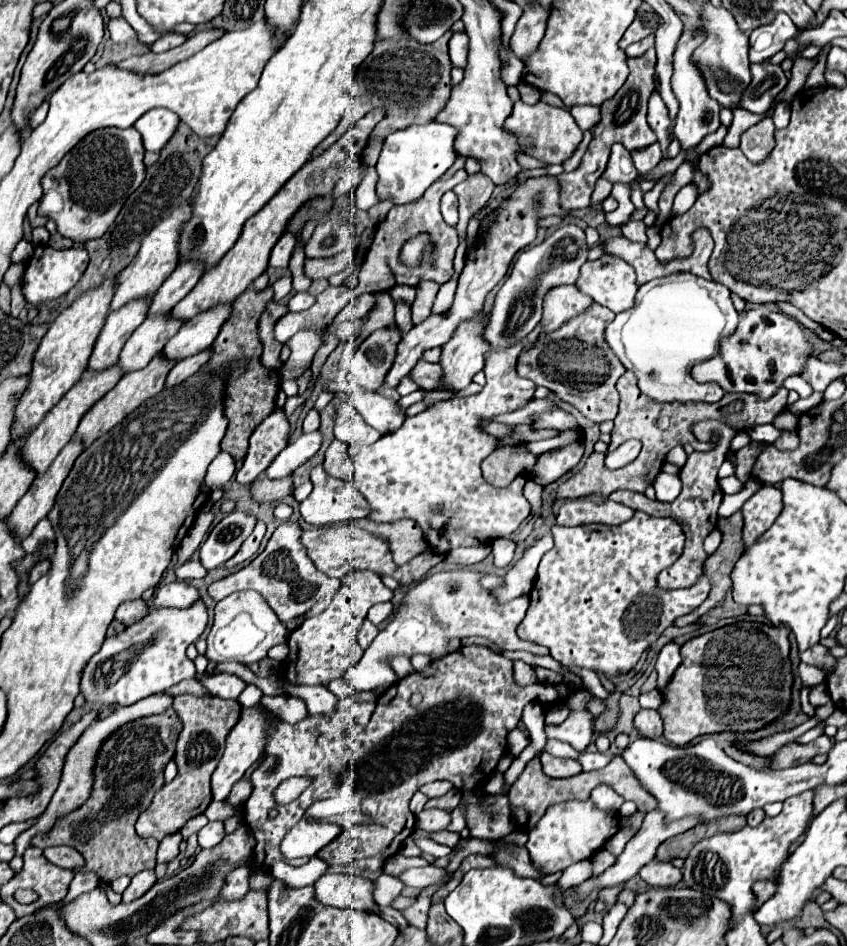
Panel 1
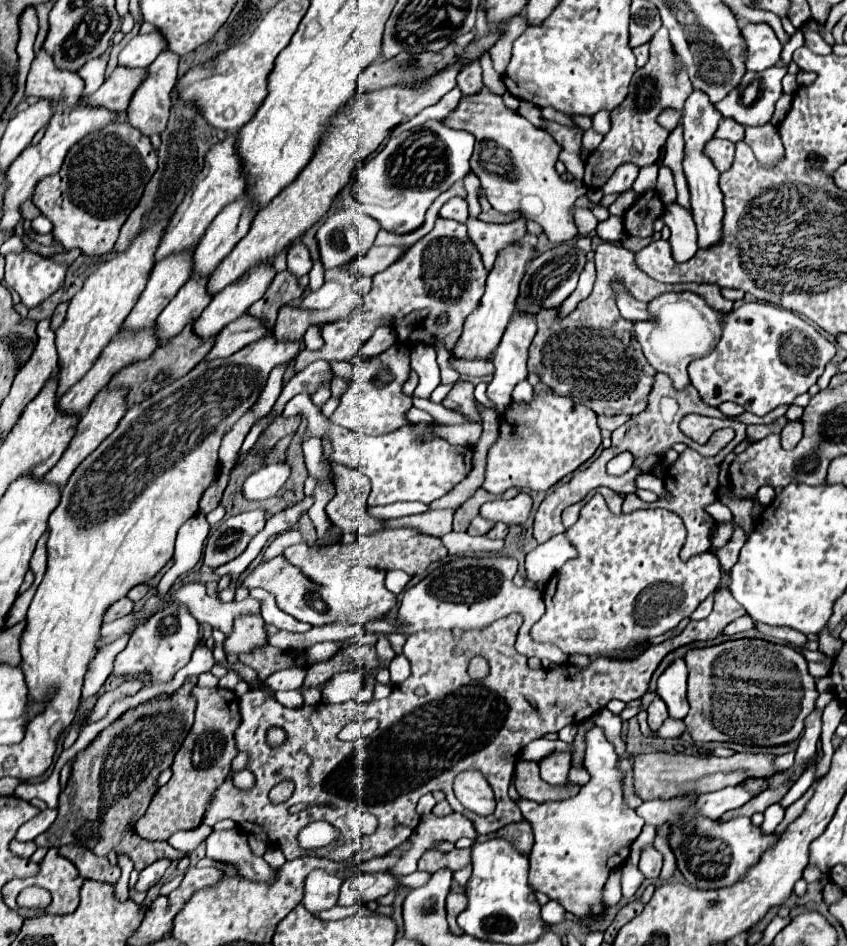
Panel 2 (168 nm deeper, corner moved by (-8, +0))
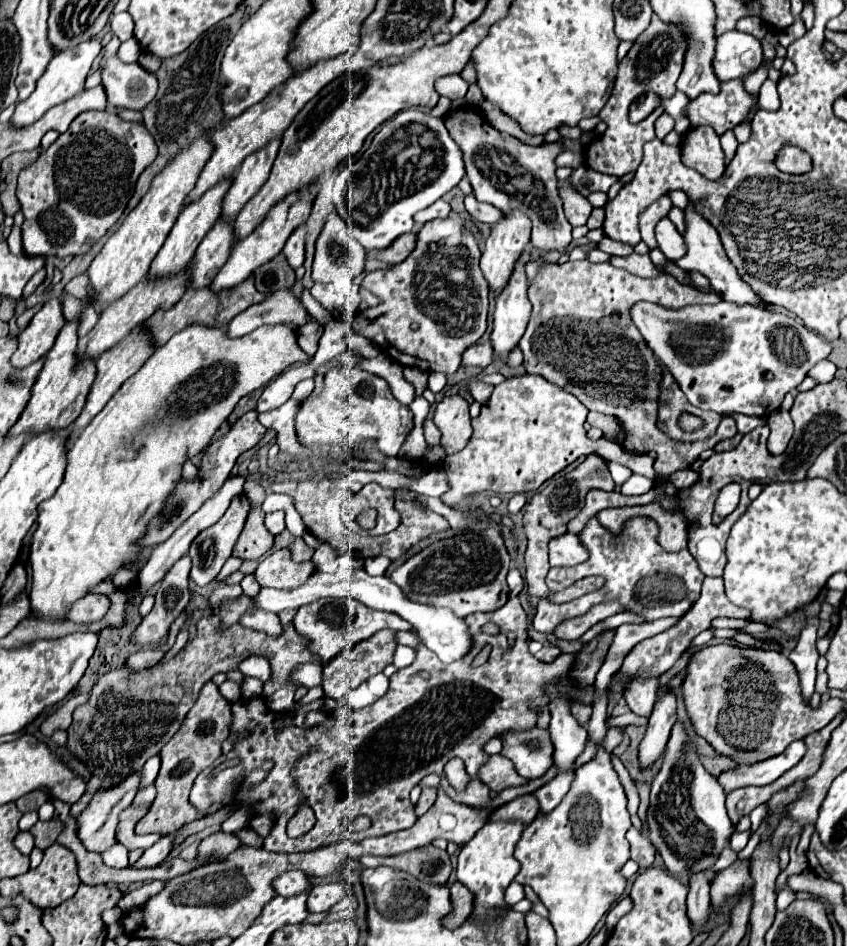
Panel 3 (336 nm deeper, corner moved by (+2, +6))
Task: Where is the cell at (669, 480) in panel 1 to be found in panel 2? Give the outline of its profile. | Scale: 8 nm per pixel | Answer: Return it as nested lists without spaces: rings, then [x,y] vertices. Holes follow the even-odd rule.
[[[639,474],[635,478],[635,486],[637,488],[647,488],[647,490],[653,490],[655,494],[659,496],[665,496],[665,488],[663,488],[663,480],[653,476],[653,474]]]

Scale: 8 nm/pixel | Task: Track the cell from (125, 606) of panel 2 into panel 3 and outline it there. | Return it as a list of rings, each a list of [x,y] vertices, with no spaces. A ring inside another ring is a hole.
[[[89,594],[75,602],[75,606],[69,610],[67,618],[79,626],[89,626],[91,622],[99,622],[111,608],[111,602],[105,594]]]

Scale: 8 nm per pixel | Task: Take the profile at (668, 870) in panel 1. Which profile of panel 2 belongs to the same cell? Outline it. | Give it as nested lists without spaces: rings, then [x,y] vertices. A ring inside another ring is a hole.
[[[653,844],[645,846],[641,852],[641,862],[639,870],[645,874],[645,878],[657,878],[663,866],[663,856],[653,848]]]

